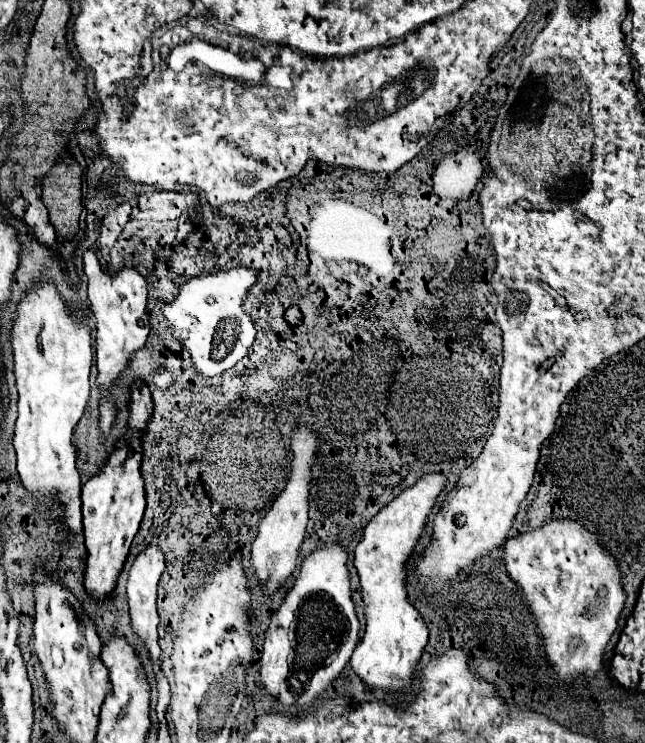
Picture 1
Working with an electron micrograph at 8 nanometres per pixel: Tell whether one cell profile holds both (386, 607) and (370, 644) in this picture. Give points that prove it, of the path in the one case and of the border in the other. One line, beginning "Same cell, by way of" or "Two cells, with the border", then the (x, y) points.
Same cell, by way of (382, 626)

